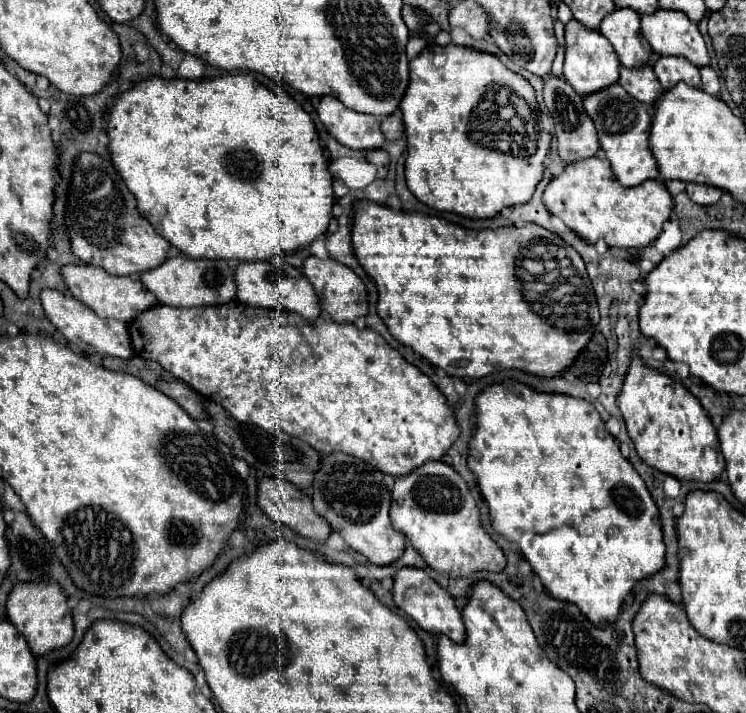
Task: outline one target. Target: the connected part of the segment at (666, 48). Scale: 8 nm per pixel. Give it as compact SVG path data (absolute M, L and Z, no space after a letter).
M658 10L640 16L642 36L660 56L684 56L696 66L710 62L698 26L680 10Z

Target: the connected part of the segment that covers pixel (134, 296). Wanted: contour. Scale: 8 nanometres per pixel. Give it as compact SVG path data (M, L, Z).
M68 264L60 268L60 274L66 282L66 288L74 298L78 298L82 304L86 304L90 310L96 312L98 318L116 318L122 322L134 320L138 312L144 312L146 308L152 308L158 304L156 296L148 292L138 278L124 278L124 276L110 276L108 272L86 266L86 264Z

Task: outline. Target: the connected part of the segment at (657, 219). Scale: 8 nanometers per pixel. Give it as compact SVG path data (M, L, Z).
M598 156L568 164L560 176L552 178L544 190L544 204L550 214L560 216L578 236L592 244L604 240L610 248L642 248L652 244L672 214L672 196L662 180L646 180L632 188L620 186L610 172L610 162Z

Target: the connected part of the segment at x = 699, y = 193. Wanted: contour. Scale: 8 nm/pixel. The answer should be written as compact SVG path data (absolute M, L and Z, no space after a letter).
M686 184L686 194L696 202L696 204L702 204L702 206L708 206L708 204L714 204L720 196L722 196L722 190L714 188L714 186L708 186L708 184Z

